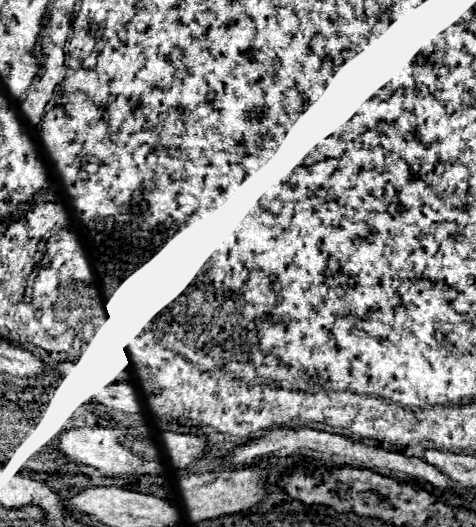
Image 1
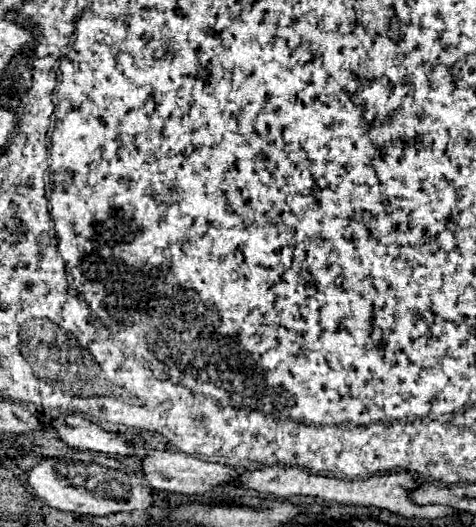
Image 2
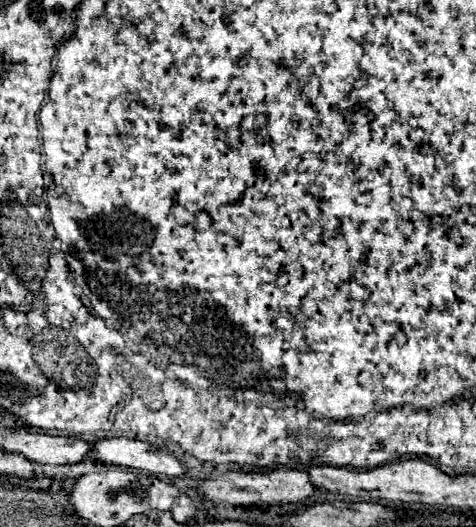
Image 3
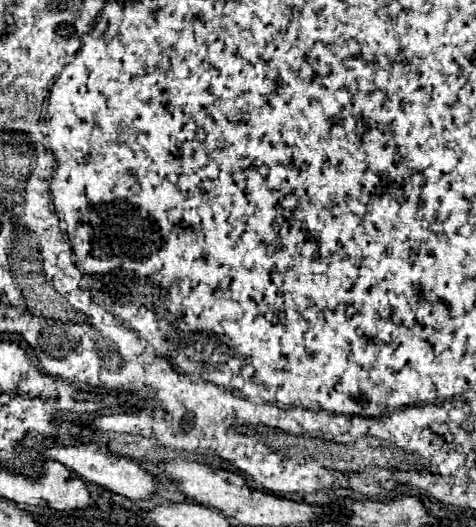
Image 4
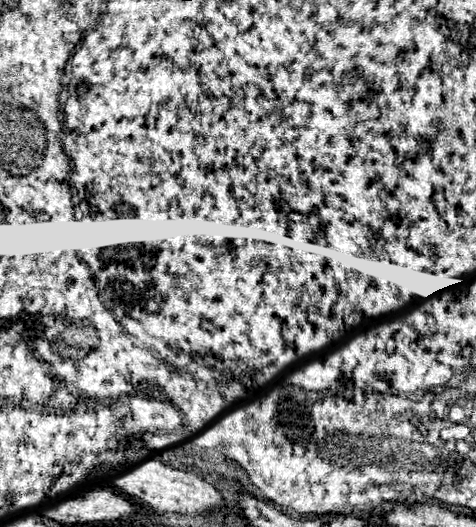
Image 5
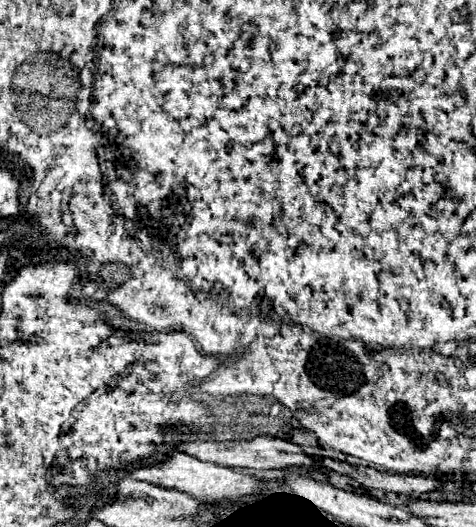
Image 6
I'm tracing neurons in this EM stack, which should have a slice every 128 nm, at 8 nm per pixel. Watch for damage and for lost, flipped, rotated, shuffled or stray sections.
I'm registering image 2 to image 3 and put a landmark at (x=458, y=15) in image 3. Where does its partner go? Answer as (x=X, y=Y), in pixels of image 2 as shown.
(x=471, y=33)

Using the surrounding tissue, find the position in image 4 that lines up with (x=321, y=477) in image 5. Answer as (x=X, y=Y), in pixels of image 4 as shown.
(x=334, y=476)

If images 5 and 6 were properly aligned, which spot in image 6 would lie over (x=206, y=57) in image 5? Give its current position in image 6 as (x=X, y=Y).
(x=226, y=25)

